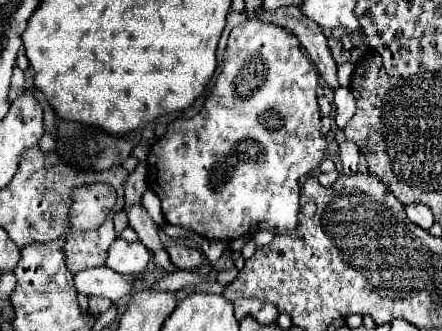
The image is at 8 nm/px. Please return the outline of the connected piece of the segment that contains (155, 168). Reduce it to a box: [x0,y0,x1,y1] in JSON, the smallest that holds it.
[147,19,327,241]

